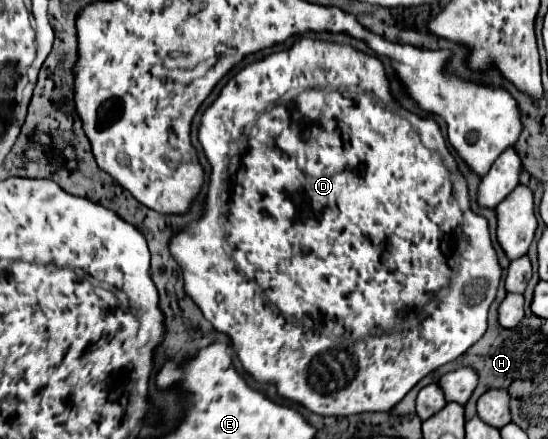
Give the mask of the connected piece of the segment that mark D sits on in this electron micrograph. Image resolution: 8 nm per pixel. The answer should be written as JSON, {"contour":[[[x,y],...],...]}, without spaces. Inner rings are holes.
{"contour":[[[299,39],[299,41],[297,41],[297,43],[295,43],[295,45],[293,45],[293,47],[291,47],[291,49],[287,49],[287,51],[279,51],[279,53],[271,53],[271,55],[269,55],[269,57],[265,57],[265,59],[261,59],[261,61],[255,61],[255,63],[251,63],[251,65],[247,65],[247,67],[245,67],[245,69],[241,69],[241,71],[239,71],[239,73],[237,73],[237,75],[235,75],[235,77],[233,77],[233,79],[231,79],[231,81],[229,81],[229,83],[227,83],[227,85],[225,85],[225,87],[223,87],[223,89],[221,89],[221,93],[219,93],[219,97],[217,97],[217,99],[215,99],[215,101],[213,101],[213,105],[211,105],[211,107],[209,107],[209,109],[207,109],[207,111],[205,111],[205,113],[203,113],[203,119],[201,119],[201,127],[199,127],[199,141],[201,141],[201,145],[203,145],[203,151],[205,151],[205,155],[207,155],[207,159],[209,159],[209,163],[211,163],[211,169],[212,169],[212,170],[211,170],[211,183],[209,183],[209,195],[207,195],[207,211],[205,211],[205,215],[203,215],[203,217],[201,217],[201,219],[199,219],[199,221],[195,221],[195,223],[191,223],[191,227],[189,227],[189,229],[187,229],[187,231],[181,231],[181,233],[177,233],[177,235],[173,235],[173,239],[171,239],[171,245],[169,245],[169,247],[171,247],[171,255],[173,255],[173,259],[175,259],[175,261],[177,261],[177,263],[179,263],[179,267],[181,267],[181,271],[183,271],[183,279],[185,279],[185,291],[187,291],[187,293],[189,293],[189,297],[191,297],[191,299],[193,299],[193,301],[195,301],[195,303],[197,303],[197,307],[199,307],[199,309],[201,309],[201,311],[203,311],[203,315],[205,315],[205,319],[207,319],[207,321],[209,321],[209,323],[211,323],[211,325],[213,325],[213,327],[215,327],[215,329],[217,329],[217,331],[223,331],[223,333],[227,333],[227,335],[229,335],[229,337],[231,337],[231,341],[233,341],[233,349],[235,349],[235,351],[237,351],[237,355],[239,355],[239,359],[241,359],[241,363],[243,363],[243,367],[245,367],[245,371],[247,371],[247,373],[251,373],[251,375],[253,375],[253,377],[255,377],[255,379],[257,379],[257,381],[261,381],[261,383],[265,383],[265,381],[271,381],[271,383],[275,383],[275,385],[277,385],[277,393],[279,393],[279,395],[281,395],[281,397],[285,397],[285,399],[291,399],[291,401],[295,401],[295,403],[301,403],[301,405],[303,405],[303,407],[307,407],[307,409],[309,409],[309,411],[313,411],[313,413],[317,413],[317,415],[341,415],[341,417],[347,417],[347,415],[355,415],[355,413],[369,413],[369,411],[389,411],[389,409],[391,409],[391,407],[393,407],[393,405],[397,405],[397,403],[399,403],[399,401],[401,401],[401,399],[403,399],[403,397],[405,397],[405,395],[407,395],[407,393],[409,393],[409,391],[411,391],[411,389],[413,389],[413,387],[415,387],[415,385],[417,385],[417,383],[419,383],[419,381],[421,381],[421,379],[423,379],[423,377],[425,377],[425,375],[429,375],[429,373],[431,373],[431,371],[435,371],[435,369],[437,369],[437,367],[441,367],[441,365],[445,365],[445,363],[449,363],[449,361],[453,361],[453,359],[457,359],[457,357],[459,357],[459,355],[463,355],[463,353],[465,353],[465,351],[467,351],[467,349],[469,349],[469,347],[471,347],[471,345],[475,345],[475,343],[477,343],[477,341],[479,341],[479,339],[481,339],[481,337],[483,337],[483,333],[485,333],[485,329],[487,329],[487,311],[489,311],[489,305],[491,305],[491,303],[493,303],[493,299],[495,299],[495,293],[497,293],[497,285],[499,285],[499,279],[501,279],[501,267],[499,267],[499,261],[497,261],[497,255],[495,255],[495,249],[493,249],[493,245],[491,245],[491,237],[489,237],[489,227],[487,227],[487,221],[485,221],[485,219],[483,219],[483,217],[479,217],[479,215],[473,215],[473,212],[472,212],[472,211],[470,211],[470,203],[469,203],[469,197],[468,197],[468,193],[467,193],[467,192],[468,192],[468,186],[467,186],[467,182],[466,182],[466,179],[465,179],[465,178],[462,178],[462,179],[460,179],[460,180],[459,180],[459,177],[463,177],[463,176],[462,176],[462,174],[461,174],[461,173],[460,173],[460,172],[459,172],[459,170],[458,170],[458,166],[457,166],[457,161],[456,161],[456,160],[455,160],[455,157],[453,157],[453,156],[452,156],[452,154],[450,154],[450,153],[449,153],[449,152],[448,152],[448,151],[447,151],[447,147],[445,147],[445,141],[443,141],[443,135],[441,135],[441,131],[439,131],[439,125],[437,125],[437,123],[435,123],[435,121],[433,121],[433,119],[421,119],[421,117],[417,117],[417,115],[409,115],[409,111],[403,111],[403,109],[401,109],[401,107],[399,107],[399,105],[397,105],[397,103],[395,103],[395,101],[393,101],[393,97],[391,97],[391,93],[389,93],[389,83],[387,83],[387,77],[385,77],[385,71],[383,71],[383,65],[381,65],[381,61],[379,61],[379,59],[377,59],[377,57],[369,57],[369,55],[365,55],[365,53],[361,53],[361,51],[355,51],[355,49],[353,49],[353,47],[349,47],[349,45],[335,45],[335,43],[325,43],[325,41],[319,41],[319,39]],[[289,89],[297,89],[297,91],[301,91],[301,93],[299,93],[299,95],[297,95],[297,97],[295,97],[295,99],[293,99],[293,101],[291,101],[291,103],[289,103],[289,105],[287,105],[287,107],[285,107],[285,105],[279,105],[279,101],[277,101],[277,97],[281,97],[281,93],[287,93],[287,91],[289,91]],[[371,93],[377,93],[377,97],[381,97],[381,101],[385,101],[385,105],[389,105],[389,109],[385,109],[385,107],[381,107],[381,105],[379,105],[379,103],[377,103],[377,101],[375,101],[375,99],[373,99],[373,95],[371,95]],[[269,105],[271,105],[271,107],[273,107],[273,109],[271,109],[271,111],[265,111],[265,113],[261,113],[261,109],[267,109],[267,107],[269,107]],[[451,161],[452,161],[452,162],[453,162],[453,161],[455,161],[455,162],[456,162],[456,166],[455,166],[455,168],[451,168],[451,167],[448,167],[448,164],[449,164],[449,163],[450,163],[450,162],[451,162]],[[453,190],[454,190],[454,191],[455,191],[455,193],[456,193],[456,196],[457,196],[457,199],[458,199],[458,202],[459,202],[459,204],[460,204],[460,207],[461,207],[461,209],[462,209],[462,211],[463,211],[463,215],[464,215],[464,218],[466,218],[466,219],[464,219],[464,220],[465,220],[465,222],[466,222],[466,223],[467,223],[467,226],[463,226],[463,229],[461,229],[461,231],[460,231],[460,232],[462,232],[462,235],[461,235],[461,236],[463,236],[463,237],[464,237],[464,238],[459,238],[459,243],[455,243],[455,245],[456,245],[456,246],[455,246],[455,245],[454,245],[454,247],[455,247],[455,248],[456,248],[456,250],[455,250],[455,249],[454,249],[454,253],[452,253],[452,254],[453,254],[453,255],[454,255],[454,256],[450,256],[450,258],[449,258],[449,264],[450,264],[450,266],[451,266],[451,269],[449,269],[449,265],[447,265],[447,255],[449,255],[449,253],[451,253],[451,249],[453,249],[453,245],[451,245],[451,235],[453,235],[453,231],[455,231],[455,229],[457,229],[457,227],[459,227],[459,225],[461,225],[461,219],[463,219],[463,217],[461,217],[461,209],[459,209],[459,205],[457,205],[457,199],[455,199],[455,195],[453,195]],[[435,221],[437,221],[437,225],[439,225],[439,227],[437,227],[437,229],[441,229],[441,243],[439,243],[439,245],[441,245],[441,247],[439,247],[439,245],[437,245],[437,241],[435,241]]]}

